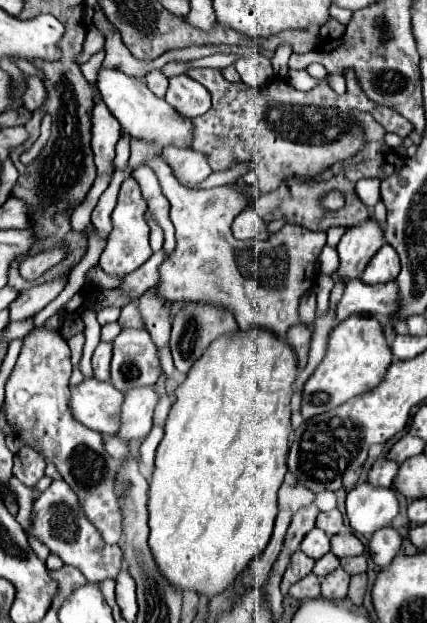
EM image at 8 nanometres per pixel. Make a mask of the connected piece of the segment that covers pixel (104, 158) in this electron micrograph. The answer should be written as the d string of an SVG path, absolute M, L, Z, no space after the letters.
M103 102L95 104L95 108L93 108L93 128L91 130L93 130L91 146L93 146L93 154L95 154L97 176L111 174L113 158L115 158L115 144L121 136L121 126Z

